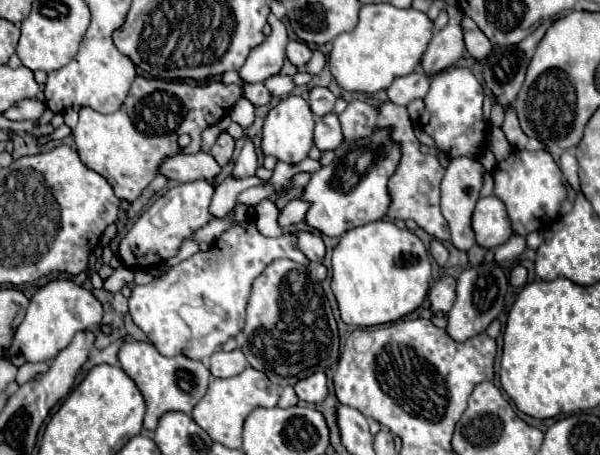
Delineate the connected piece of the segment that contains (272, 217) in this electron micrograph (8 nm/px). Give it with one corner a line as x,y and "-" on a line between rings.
260,201
258,205
254,205
254,223
256,223
256,229
262,233
262,235
268,235
268,237
278,237
280,235
280,225
278,225
278,209
276,205
272,203
264,203

